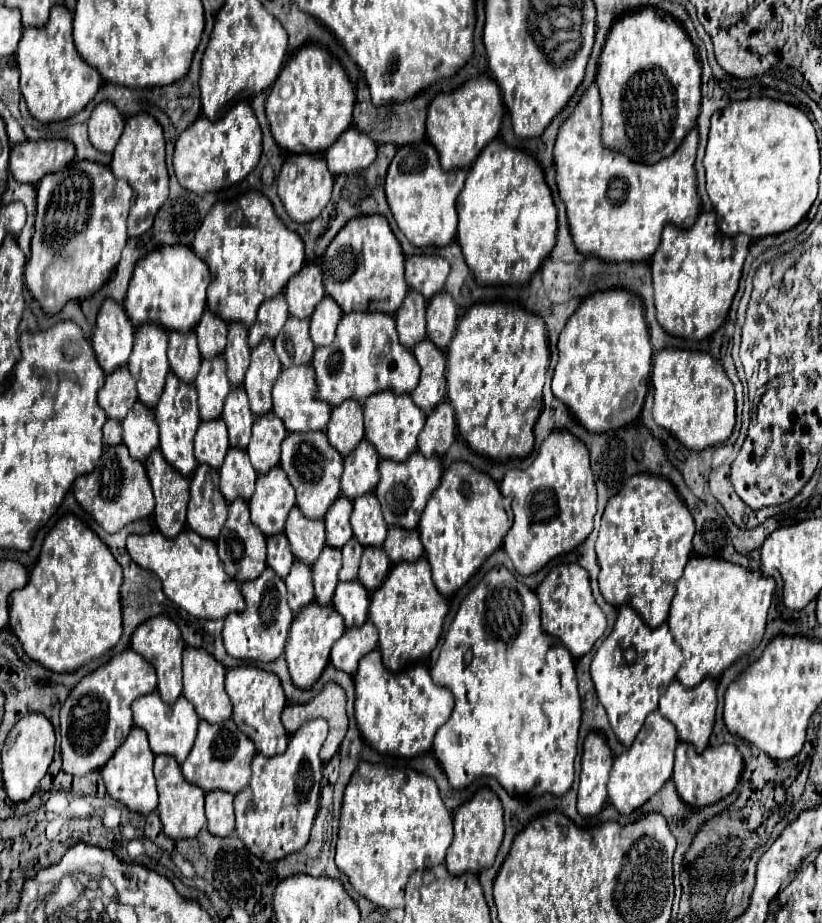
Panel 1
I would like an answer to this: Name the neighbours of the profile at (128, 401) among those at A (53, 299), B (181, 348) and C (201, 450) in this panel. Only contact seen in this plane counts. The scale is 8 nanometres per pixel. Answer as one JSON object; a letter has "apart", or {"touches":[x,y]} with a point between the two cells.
{"A":"apart","B":"apart","C":"apart"}

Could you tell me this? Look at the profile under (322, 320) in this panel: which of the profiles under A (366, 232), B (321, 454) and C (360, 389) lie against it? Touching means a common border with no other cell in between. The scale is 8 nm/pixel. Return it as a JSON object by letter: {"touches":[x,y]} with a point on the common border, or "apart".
{"A":{"touches":[336,302]},"B":"apart","C":{"touches":[334,335]}}

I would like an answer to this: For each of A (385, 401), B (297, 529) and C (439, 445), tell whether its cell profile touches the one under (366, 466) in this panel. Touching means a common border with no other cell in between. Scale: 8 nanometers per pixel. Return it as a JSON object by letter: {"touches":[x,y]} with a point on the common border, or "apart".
{"A":{"touches":[373,446]},"B":"apart","C":"apart"}

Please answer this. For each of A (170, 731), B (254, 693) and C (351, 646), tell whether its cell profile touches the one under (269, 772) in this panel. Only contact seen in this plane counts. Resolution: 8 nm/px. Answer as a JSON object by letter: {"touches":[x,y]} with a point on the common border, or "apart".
{"A":"apart","B":{"touches":[275,754]},"C":"apart"}

